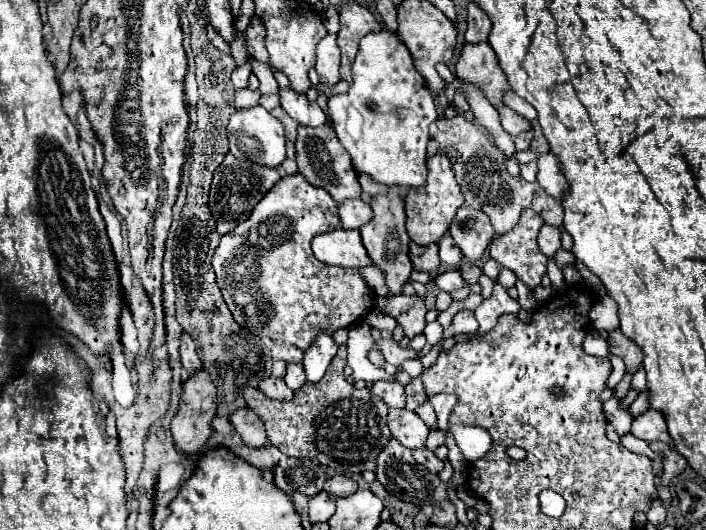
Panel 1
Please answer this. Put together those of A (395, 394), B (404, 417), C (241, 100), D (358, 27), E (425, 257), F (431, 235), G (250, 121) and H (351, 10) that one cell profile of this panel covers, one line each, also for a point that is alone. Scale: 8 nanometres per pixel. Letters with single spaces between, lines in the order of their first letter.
A
B
C
D H
E
F
G

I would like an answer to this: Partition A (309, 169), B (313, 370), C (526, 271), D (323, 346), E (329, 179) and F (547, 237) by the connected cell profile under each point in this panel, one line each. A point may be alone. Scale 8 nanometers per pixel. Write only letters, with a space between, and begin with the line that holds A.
A E
B D
C
F

